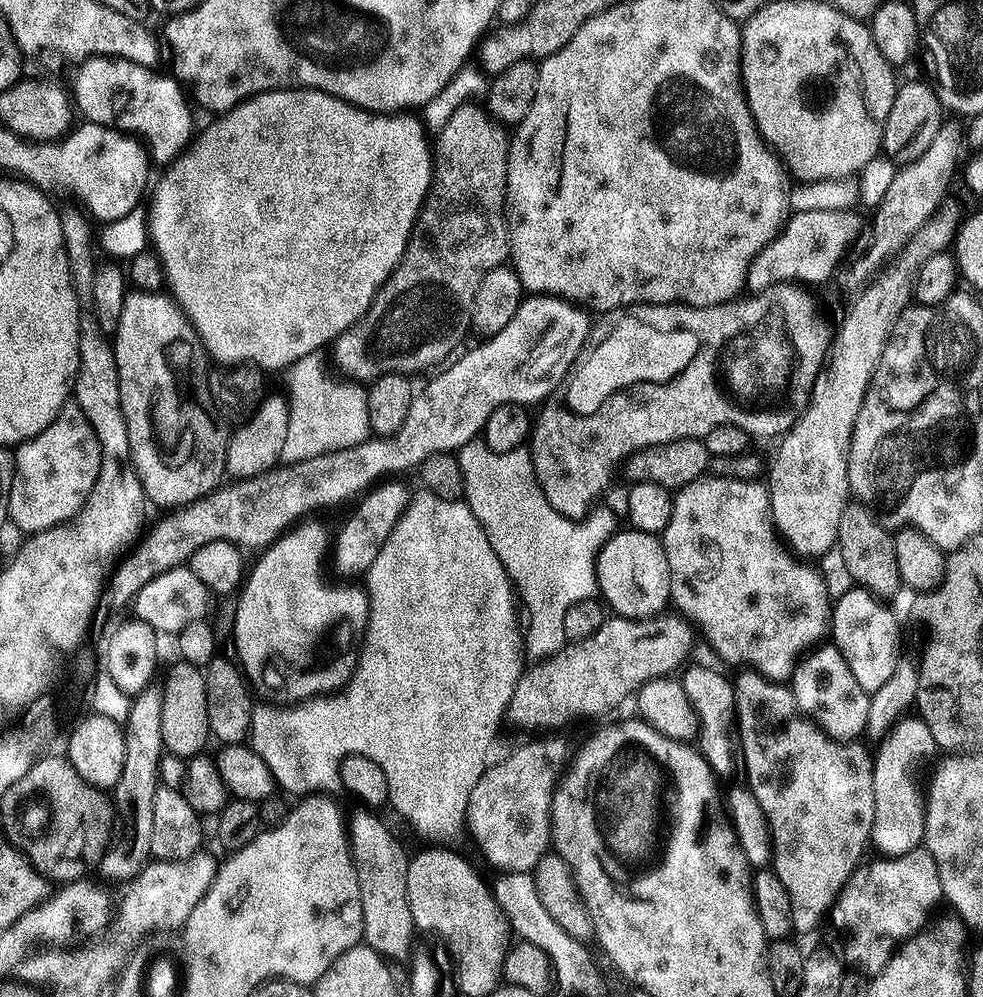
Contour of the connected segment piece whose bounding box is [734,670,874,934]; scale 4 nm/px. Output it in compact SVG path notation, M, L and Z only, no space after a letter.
M751 670L741 671L740 677L735 677L736 689L736 727L738 729L738 752L742 757L742 772L748 775L746 787L758 798L758 806L762 806L762 814L766 814L768 828L772 832L772 863L776 877L786 886L786 894L790 898L790 914L792 915L792 931L812 932L820 923L825 923L826 917L831 913L832 905L840 896L840 891L846 886L846 882L856 873L862 861L865 859L864 847L870 844L872 827L874 826L874 774L872 773L873 757L870 752L860 745L860 742L845 742L833 740L822 729L817 728L811 720L801 716L800 709L796 707L792 697L791 687L783 683L767 680L761 672Z

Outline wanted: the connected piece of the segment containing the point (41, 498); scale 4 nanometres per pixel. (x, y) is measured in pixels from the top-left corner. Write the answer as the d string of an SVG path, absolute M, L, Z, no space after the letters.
M74 402L66 403L62 410L34 438L24 441L14 452L12 489L8 499L8 519L24 531L24 534L45 532L55 524L61 524L76 516L86 502L98 470L102 454L94 426L86 422L86 414Z

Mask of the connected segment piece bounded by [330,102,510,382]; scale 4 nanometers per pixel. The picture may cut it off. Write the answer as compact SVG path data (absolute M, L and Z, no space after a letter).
M476 102L455 110L449 124L435 137L428 196L420 207L420 215L416 217L416 225L412 227L400 265L380 287L364 317L354 322L354 326L347 328L331 345L332 360L340 367L341 377L353 382L371 382L395 372L413 374L423 368L435 369L457 351L455 348L463 342L464 335L469 335L478 282L482 282L490 270L501 267L509 259L506 215L509 143L510 136L505 125L497 124Z

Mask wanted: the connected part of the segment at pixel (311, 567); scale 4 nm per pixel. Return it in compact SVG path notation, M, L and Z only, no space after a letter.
M312 522L299 523L259 553L260 561L250 568L239 589L240 597L235 597L236 613L231 617L230 629L230 636L236 643L234 656L247 683L253 689L272 684L300 700L335 693L347 683L356 669L358 641L368 624L368 598L363 587L331 588L324 584L320 559L323 556L325 559L329 551L330 532L328 536L322 525L308 523Z

